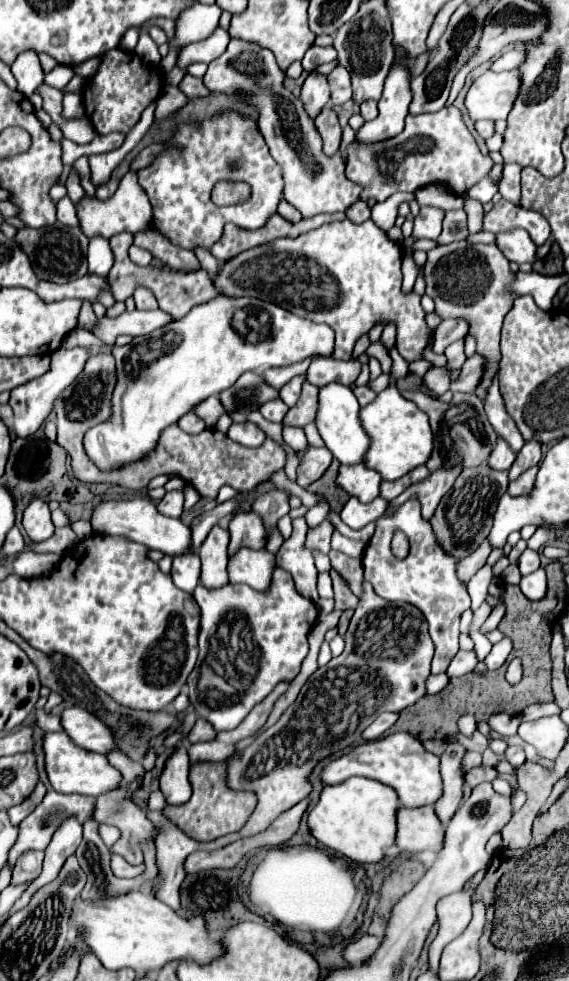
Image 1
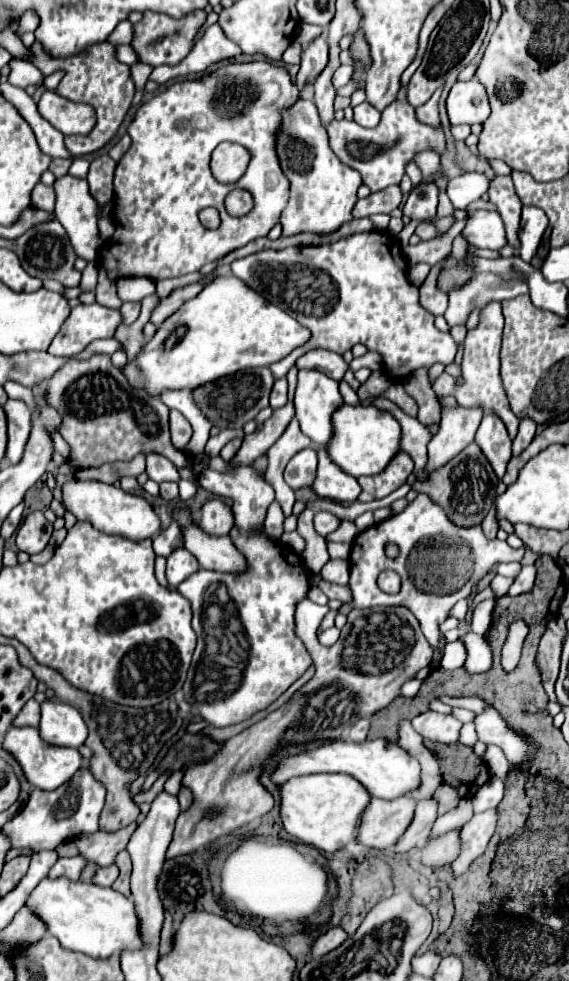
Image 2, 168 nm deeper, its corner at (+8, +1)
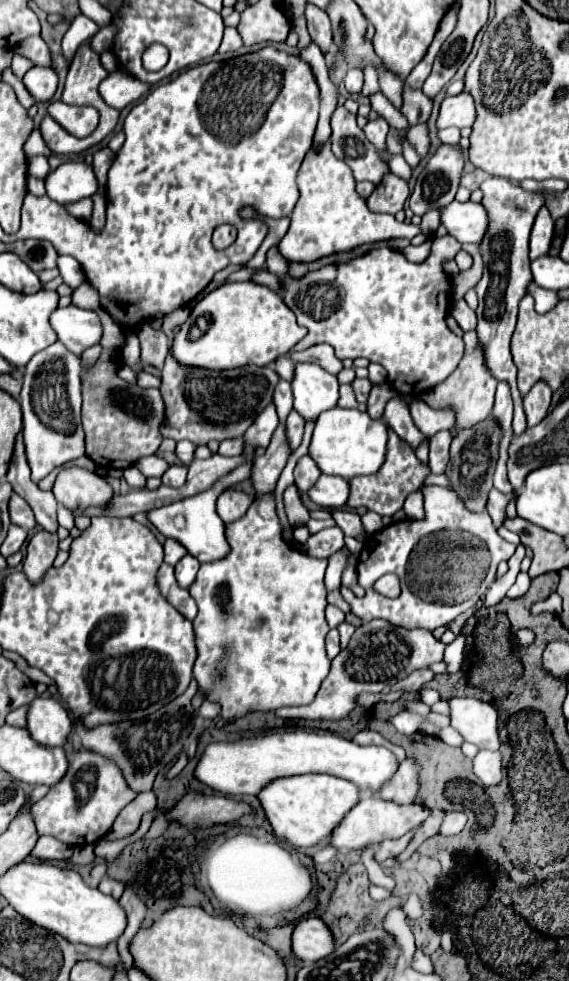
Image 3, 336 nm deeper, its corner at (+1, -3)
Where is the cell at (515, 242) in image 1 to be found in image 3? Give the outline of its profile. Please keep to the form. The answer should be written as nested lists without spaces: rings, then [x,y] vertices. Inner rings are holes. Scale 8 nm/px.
[[[453,201],[441,211],[441,221],[459,243],[481,245],[489,229],[489,213],[481,203]]]

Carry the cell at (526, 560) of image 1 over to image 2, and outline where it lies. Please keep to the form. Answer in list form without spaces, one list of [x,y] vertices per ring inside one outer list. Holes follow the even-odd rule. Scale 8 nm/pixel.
[[[420,493],[402,513],[392,515],[390,519],[368,527],[366,531],[362,531],[354,539],[352,553],[350,553],[350,587],[352,587],[352,593],[354,593],[354,601],[352,603],[358,609],[376,607],[376,605],[380,605],[380,607],[404,605],[418,619],[424,637],[436,649],[438,637],[440,637],[438,625],[448,619],[448,611],[460,599],[466,599],[472,593],[474,583],[480,581],[494,565],[498,565],[502,561],[520,561],[522,555],[524,555],[524,549],[512,549],[512,547],[508,547],[506,541],[500,541],[500,539],[486,539],[486,535],[484,535],[480,525],[458,527],[458,525],[450,523],[446,511],[442,511],[442,507],[438,507],[438,503],[434,503],[426,493]],[[388,543],[394,543],[398,547],[400,553],[398,553],[396,559],[386,555],[386,545]],[[384,569],[396,571],[400,575],[400,579],[402,579],[402,587],[400,587],[400,591],[396,595],[384,593],[376,585],[376,575],[380,571],[384,571]]]

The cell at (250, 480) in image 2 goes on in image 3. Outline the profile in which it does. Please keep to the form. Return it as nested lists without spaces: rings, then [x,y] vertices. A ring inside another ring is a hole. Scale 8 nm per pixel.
[[[279,425],[273,433],[273,439],[267,447],[267,451],[261,457],[255,457],[249,481],[255,489],[255,497],[263,497],[273,493],[277,479],[289,459],[289,445],[285,441],[285,427]]]

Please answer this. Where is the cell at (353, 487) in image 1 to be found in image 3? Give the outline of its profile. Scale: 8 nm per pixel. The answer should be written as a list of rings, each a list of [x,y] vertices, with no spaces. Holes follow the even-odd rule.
[[[321,475],[319,481],[307,491],[311,501],[329,507],[329,509],[339,509],[347,505],[349,499],[349,481],[343,477],[333,477],[333,475]]]

